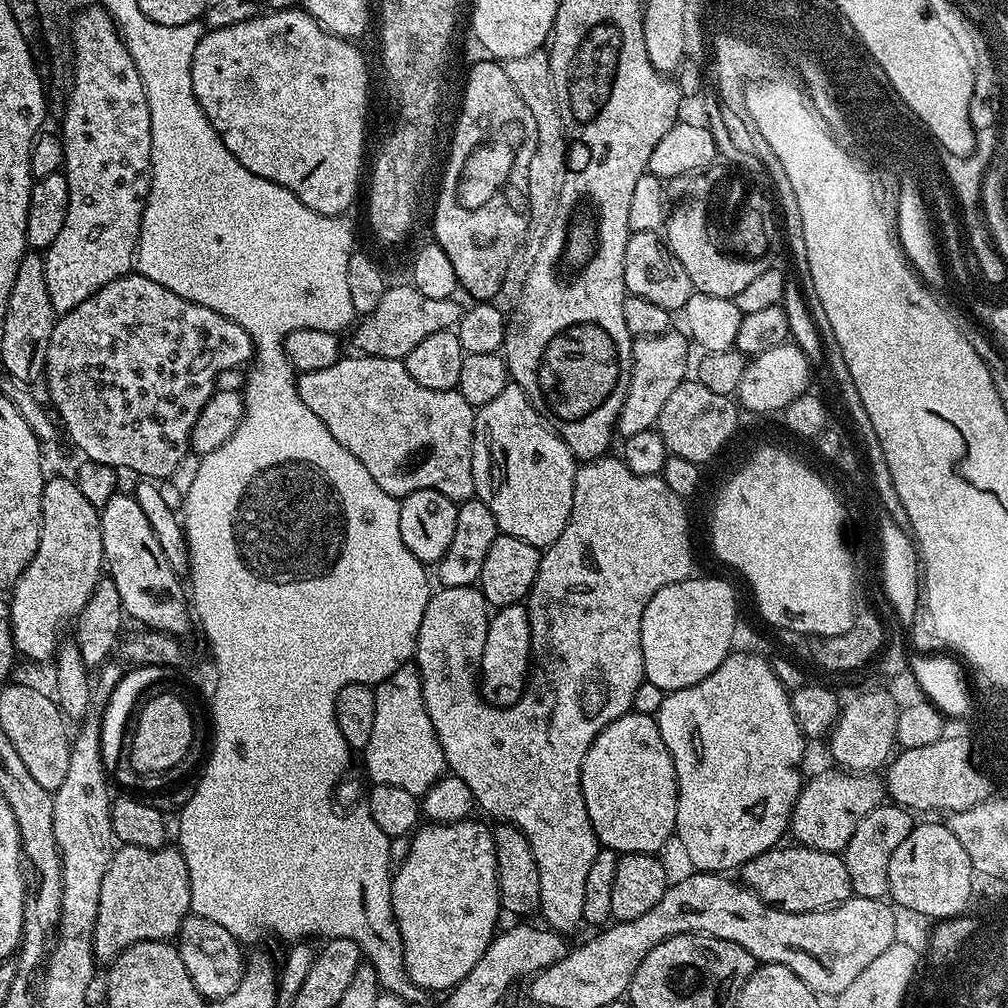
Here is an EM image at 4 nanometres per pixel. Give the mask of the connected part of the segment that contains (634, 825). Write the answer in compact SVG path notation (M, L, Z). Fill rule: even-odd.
M630 711L622 718L610 722L594 738L590 750L586 750L586 758L582 762L582 798L586 802L586 810L590 814L590 822L594 826L596 836L600 839L601 845L612 849L617 854L626 852L647 852L649 854L659 853L659 848L669 839L673 839L676 830L676 771L674 762L670 758L670 750L666 750L666 742L662 742L662 734L656 725L655 716L647 716L641 712Z

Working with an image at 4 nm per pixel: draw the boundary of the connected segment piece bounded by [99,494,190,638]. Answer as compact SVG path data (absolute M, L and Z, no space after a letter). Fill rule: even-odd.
M117 494L106 502L106 506L99 509L100 529L102 530L102 550L106 561L107 575L118 586L118 594L122 594L122 606L129 617L132 616L138 623L144 624L145 629L157 632L169 632L170 635L180 638L188 628L188 616L190 620L190 604L186 599L186 588L182 585L181 577L166 562L166 554L162 552L162 545L158 542L157 535L150 526L146 514L142 514L142 506L138 506L135 495Z

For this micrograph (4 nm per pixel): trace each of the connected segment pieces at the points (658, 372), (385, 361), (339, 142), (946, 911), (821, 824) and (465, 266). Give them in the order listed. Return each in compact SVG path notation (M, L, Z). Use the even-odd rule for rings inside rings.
M669 330L663 332L661 336L640 338L633 343L632 377L628 387L628 397L615 426L615 431L621 437L639 434L642 430L653 427L658 414L662 414L662 406L666 406L666 398L670 398L670 394L674 394L674 390L678 390L680 383L689 375L690 344L683 335L681 336L675 330Z
M351 355L339 358L332 366L325 369L299 373L296 378L296 389L302 402L306 402L306 406L310 406L310 410L314 410L314 414L318 414L318 418L324 423L326 430L330 430L330 434L334 434L334 438L338 438L338 442L342 442L342 446L346 446L346 450L350 450L350 454L354 454L354 458L358 458L358 462L362 462L362 466L366 466L366 470L370 470L370 478L374 478L374 482L378 482L378 486L382 486L382 490L386 490L386 494L403 498L414 490L438 490L442 494L446 494L446 498L457 502L473 499L476 495L476 487L472 469L472 431L476 414L472 405L466 402L466 398L462 398L462 394L458 390L430 390L427 386L418 386L418 382L414 382L414 378L410 378L410 370L406 370L403 360L391 360L385 356Z
M299 7L287 8L281 12L265 12L249 20L231 24L225 28L214 28L205 31L194 50L190 78L194 86L194 98L198 98L198 106L206 114L206 118L214 126L214 130L226 142L226 150L250 170L250 174L258 174L258 178L266 178L294 194L298 202L310 206L318 214L342 216L356 200L356 191L361 191L360 167L364 164L364 119L368 116L368 64L357 45L351 40L343 40L340 36L331 36L309 12Z
M944 822L917 823L906 842L902 842L898 850L894 850L894 858L890 858L888 896L897 905L916 910L939 922L949 916L961 915L967 909L964 907L972 896L972 878L974 879L974 871L970 857L949 825Z
M835 770L820 772L817 776L807 777L801 787L796 805L792 811L790 836L797 845L822 850L823 852L843 853L850 842L850 834L858 827L858 822L870 814L885 799L886 788L881 777L876 774Z
M437 203L432 210L432 236L440 236L435 243L444 242L441 246L450 258L450 266L454 266L456 283L468 296L476 302L492 302L504 284L504 276L515 259L528 235L528 216L525 211L513 210L511 207L493 206L486 212L470 214L448 214L450 203Z

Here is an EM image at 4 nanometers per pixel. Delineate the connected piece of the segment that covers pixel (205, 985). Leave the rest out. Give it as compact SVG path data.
M189 914L180 927L178 947L182 962L190 974L190 982L194 982L206 1000L220 1000L232 993L244 977L246 956L240 953L241 941L234 939L230 930L218 926L218 922L210 922L210 918Z

